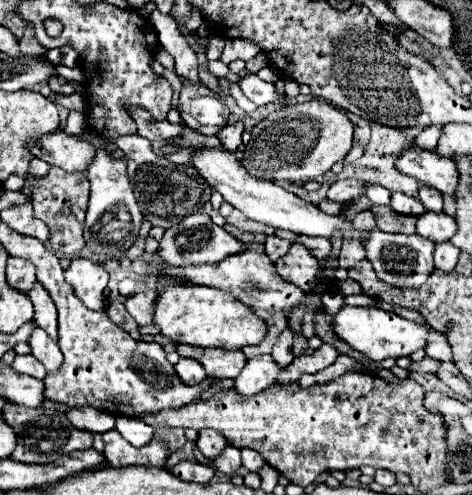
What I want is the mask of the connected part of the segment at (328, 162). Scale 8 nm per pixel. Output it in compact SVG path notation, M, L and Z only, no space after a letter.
M310 99L298 105L288 105L270 113L252 129L252 139L246 145L242 165L254 177L266 181L314 181L328 173L332 165L344 161L352 147L354 125L350 117L322 99Z

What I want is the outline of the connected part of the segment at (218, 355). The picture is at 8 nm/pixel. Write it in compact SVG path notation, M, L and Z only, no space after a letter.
M176 345L176 351L180 357L190 357L196 359L204 369L208 377L224 379L224 377L236 377L242 367L246 365L244 353L238 351L228 351L228 349L194 349L190 345Z

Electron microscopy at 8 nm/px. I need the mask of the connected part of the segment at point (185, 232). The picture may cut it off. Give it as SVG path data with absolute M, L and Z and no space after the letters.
M204 211L192 213L188 217L184 217L184 221L172 225L170 229L166 229L162 241L158 243L160 251L158 255L170 263L170 265L198 265L198 263L216 263L222 261L224 257L232 255L232 253L240 253L244 251L244 245L234 239L230 233L226 233L222 227L214 225L210 221L210 217Z

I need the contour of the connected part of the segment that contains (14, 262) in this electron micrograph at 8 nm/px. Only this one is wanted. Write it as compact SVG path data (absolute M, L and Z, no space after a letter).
M8 257L6 277L8 277L8 283L14 289L20 289L22 293L26 293L36 283L36 269L34 269L34 265L28 259Z

